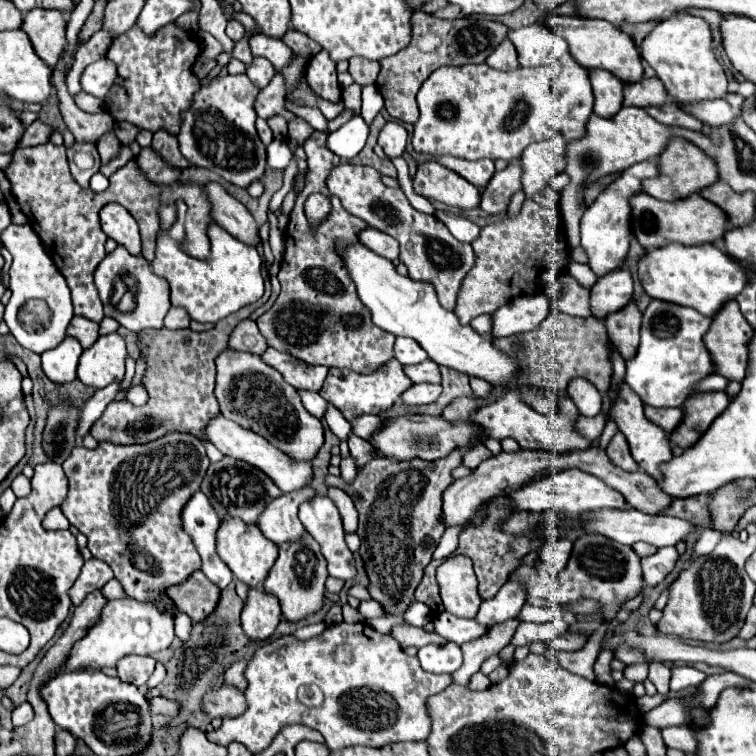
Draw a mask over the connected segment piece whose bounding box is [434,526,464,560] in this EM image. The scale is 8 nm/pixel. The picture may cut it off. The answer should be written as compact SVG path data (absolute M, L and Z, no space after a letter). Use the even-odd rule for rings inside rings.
M464 526L446 528L444 536L440 538L438 548L434 550L434 560L444 560L444 558L448 558L456 550L456 546L458 546L458 532L461 532L463 529Z

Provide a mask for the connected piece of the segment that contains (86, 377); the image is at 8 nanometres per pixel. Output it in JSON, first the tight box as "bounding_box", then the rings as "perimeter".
{"bounding_box":[78,332,124,388],"perimeter":[[[116,332],[100,336],[82,352],[78,362],[78,378],[92,388],[104,388],[110,382],[124,378],[124,360],[124,340]]]}

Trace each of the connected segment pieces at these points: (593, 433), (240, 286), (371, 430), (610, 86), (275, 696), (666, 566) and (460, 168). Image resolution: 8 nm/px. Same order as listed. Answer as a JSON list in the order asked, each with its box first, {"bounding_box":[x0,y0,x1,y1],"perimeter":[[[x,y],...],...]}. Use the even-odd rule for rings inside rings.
[{"bounding_box":[576,412,610,440],"perimeter":[[[600,412],[600,414],[594,416],[594,418],[584,418],[584,416],[580,416],[578,422],[576,422],[576,428],[578,428],[578,432],[584,434],[586,438],[596,440],[596,438],[602,434],[604,424],[606,424],[608,418],[610,418],[610,414],[606,414],[606,412]]]},{"bounding_box":[152,202,264,324],"perimeter":[[[176,202],[176,220],[172,228],[158,230],[156,236],[156,256],[152,260],[152,270],[166,278],[170,284],[170,302],[172,306],[182,306],[190,314],[190,318],[198,322],[216,324],[218,320],[226,318],[228,314],[240,310],[246,304],[256,302],[264,294],[264,280],[262,280],[262,258],[252,244],[242,244],[224,228],[218,228],[216,222],[208,224],[208,238],[210,238],[210,254],[204,260],[190,258],[182,250],[184,242],[184,216],[186,204]]]},{"bounding_box":[352,416,386,440],"perimeter":[[[360,416],[358,420],[352,420],[352,432],[364,440],[370,440],[376,432],[380,432],[380,428],[384,428],[386,420],[382,420],[380,416]]]},{"bounding_box":[590,70,624,118],"perimeter":[[[590,70],[590,82],[594,90],[594,114],[602,118],[612,118],[622,108],[624,82],[612,76],[612,72]]]},{"bounding_box":[208,622,452,754],"perimeter":[[[362,622],[328,626],[320,636],[306,642],[300,642],[290,634],[266,642],[248,660],[244,676],[248,680],[244,690],[248,708],[244,710],[244,716],[222,720],[222,726],[208,732],[208,738],[222,746],[230,744],[232,740],[242,742],[252,754],[262,752],[282,730],[282,726],[290,724],[302,724],[318,730],[324,736],[324,744],[320,744],[322,752],[356,744],[386,746],[404,740],[426,740],[430,734],[430,718],[424,702],[428,696],[442,692],[452,682],[452,674],[430,674],[422,670],[418,658],[408,656],[394,638],[380,634]]]},{"bounding_box":[642,546,678,586],"perimeter":[[[672,546],[658,548],[656,554],[642,558],[642,572],[644,572],[642,584],[644,586],[660,584],[672,572],[676,560],[678,560],[678,552]]]},{"bounding_box":[436,156,494,190],"perimeter":[[[440,156],[436,158],[440,164],[444,164],[446,168],[458,172],[460,176],[464,176],[468,182],[472,182],[476,188],[484,190],[490,182],[490,178],[494,176],[494,162],[492,160],[464,160],[464,158],[456,158],[456,156]]]}]

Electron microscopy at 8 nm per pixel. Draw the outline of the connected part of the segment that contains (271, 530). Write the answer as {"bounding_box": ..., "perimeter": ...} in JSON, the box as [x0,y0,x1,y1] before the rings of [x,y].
{"bounding_box":[258,486,316,546],"perimeter":[[[307,486],[304,490],[290,492],[290,494],[284,494],[284,496],[272,500],[266,506],[266,510],[262,512],[262,516],[258,520],[258,528],[276,546],[294,544],[306,532],[306,528],[298,520],[298,506],[316,494],[313,487]]]}

